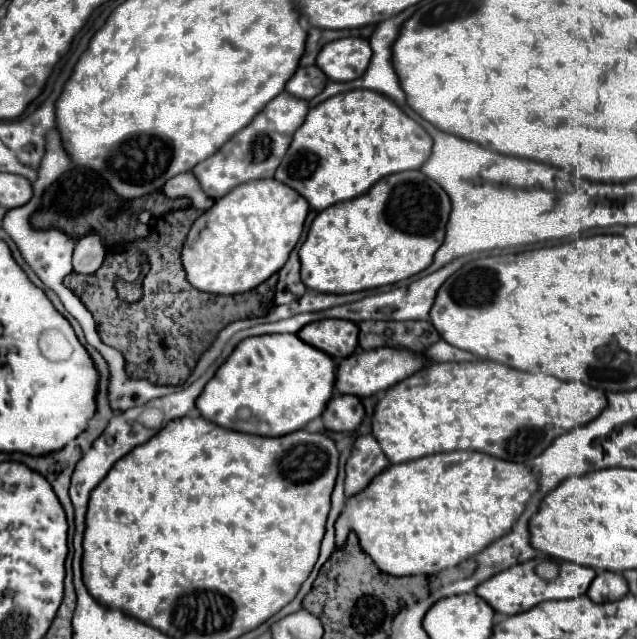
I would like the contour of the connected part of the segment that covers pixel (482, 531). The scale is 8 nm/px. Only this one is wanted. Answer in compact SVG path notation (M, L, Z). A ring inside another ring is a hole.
M445 452L417 458L413 462L389 464L377 474L365 490L345 500L345 506L335 522L337 544L343 546L349 532L355 532L361 550L373 556L377 568L393 576L437 574L445 568L481 552L493 540L505 536L519 514L525 510L527 500L537 490L533 472L525 464L505 462L481 452Z

